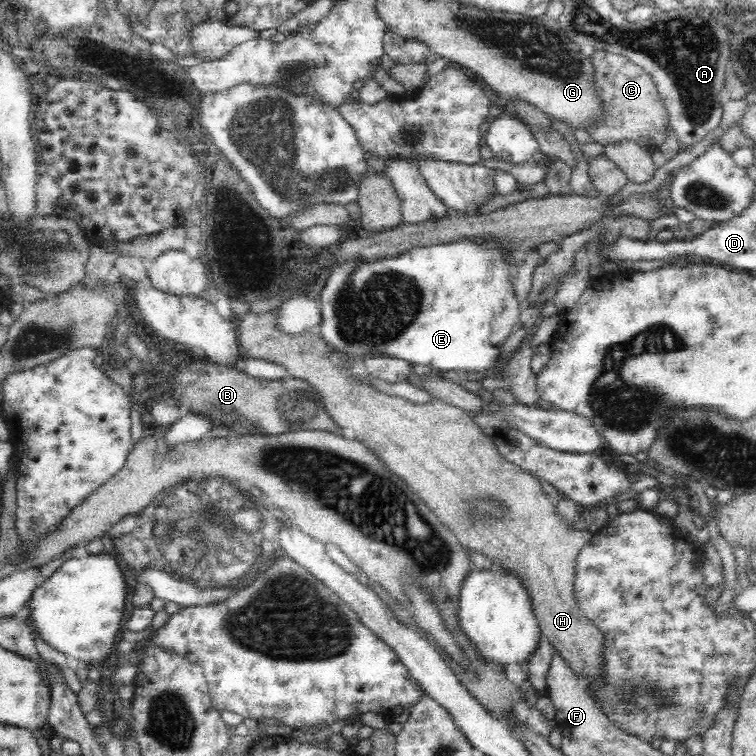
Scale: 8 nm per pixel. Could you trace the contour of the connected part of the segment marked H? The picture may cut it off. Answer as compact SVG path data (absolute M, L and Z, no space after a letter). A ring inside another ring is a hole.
M276 309L269 312L262 313L250 313L247 312L243 316L238 316L237 320L237 331L238 331L238 342L241 348L241 352L245 357L250 358L261 358L262 360L267 360L268 362L275 362L276 364L281 364L286 370L287 374L293 376L293 378L300 378L300 380L306 380L314 390L320 394L322 402L326 412L330 415L330 419L334 423L342 428L348 428L354 430L354 436L357 441L363 442L364 446L368 447L368 451L372 451L372 454L380 459L380 462L384 463L388 467L388 471L394 472L396 476L404 479L404 482L408 484L416 492L416 495L420 497L422 502L428 506L428 509L432 511L444 525L449 527L451 531L456 535L458 542L470 551L476 551L476 553L481 554L485 558L488 558L492 565L496 568L502 568L509 572L509 575L518 577L518 580L522 581L524 585L524 590L528 591L528 596L530 601L532 601L532 612L536 617L539 624L539 629L541 634L544 634L548 638L549 643L553 646L553 650L559 652L559 655L567 662L567 665L577 674L578 678L585 680L586 682L596 682L596 678L600 678L600 670L604 666L604 661L600 661L600 652L604 648L604 637L600 632L600 629L584 616L583 610L578 604L578 599L574 597L574 578L576 575L576 562L580 551L584 548L584 545L588 544L589 540L592 538L593 532L578 531L572 529L568 522L557 512L557 506L554 500L550 499L542 489L539 484L538 479L534 475L530 475L525 471L522 472L520 468L516 467L514 464L510 463L504 456L500 455L500 452L496 450L495 443L483 434L483 431L474 423L471 416L468 415L467 411L458 408L457 406L452 406L446 404L440 399L432 399L425 404L412 403L404 397L391 397L378 391L374 386L366 384L364 380L357 378L356 375L352 375L350 371L350 365L346 364L346 361L337 362L336 354L333 354L334 348L324 341L324 337L317 337L312 339L312 335L304 334L292 336L290 334L283 333L280 329L276 329ZM475 499L488 499L488 501L498 501L505 511L501 517L496 520L486 519L485 521L476 522L476 517L472 515L473 501Z

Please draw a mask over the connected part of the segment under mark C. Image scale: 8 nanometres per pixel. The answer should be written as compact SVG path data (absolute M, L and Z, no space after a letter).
M596 49L590 59L594 94L597 94L596 100L597 96L600 96L604 102L604 118L598 126L590 130L592 138L604 147L626 140L638 143L651 154L656 152L658 146L666 140L666 131L670 124L666 107L660 100L652 77L641 66L620 54Z

